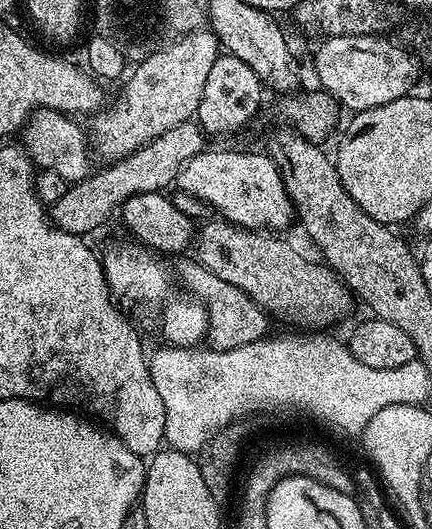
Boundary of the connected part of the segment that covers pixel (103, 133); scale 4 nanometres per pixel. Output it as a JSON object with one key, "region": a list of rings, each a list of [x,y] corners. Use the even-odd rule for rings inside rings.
{"region":[[[196,30],[185,34],[180,40],[172,40],[163,48],[158,48],[149,58],[138,61],[135,68],[126,77],[127,85],[119,92],[115,101],[108,103],[102,110],[90,117],[89,144],[96,157],[104,156],[104,161],[114,162],[133,154],[153,138],[173,130],[173,126],[188,123],[198,113],[201,94],[205,94],[205,82],[209,79],[209,70],[213,62],[221,55],[221,45],[214,32]]]}

